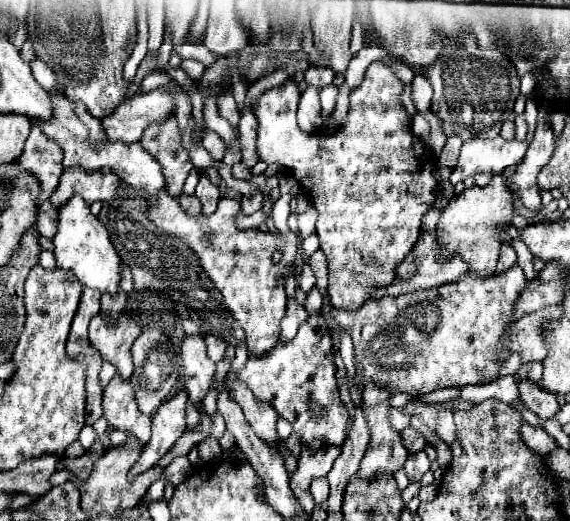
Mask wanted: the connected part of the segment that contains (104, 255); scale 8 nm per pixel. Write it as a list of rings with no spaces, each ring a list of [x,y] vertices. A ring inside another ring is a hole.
[[[74,195],[64,207],[58,209],[58,233],[52,239],[52,243],[58,267],[74,271],[78,281],[90,289],[96,289],[100,293],[110,293],[112,297],[118,295],[122,281],[122,259],[114,249],[108,231],[90,213],[88,205],[82,201],[80,195]]]

